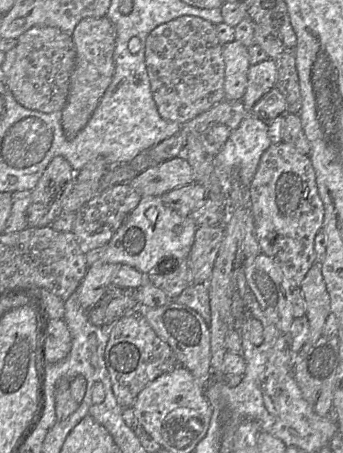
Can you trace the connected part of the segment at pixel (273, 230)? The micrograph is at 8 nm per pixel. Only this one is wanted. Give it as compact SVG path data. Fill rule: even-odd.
M280 142L271 144L261 156L256 174L249 186L250 209L255 234L262 253L269 256L282 270L290 286L300 288L303 279L316 262L315 236L322 230L324 206L318 193L316 175L309 155L301 153L293 145Z

